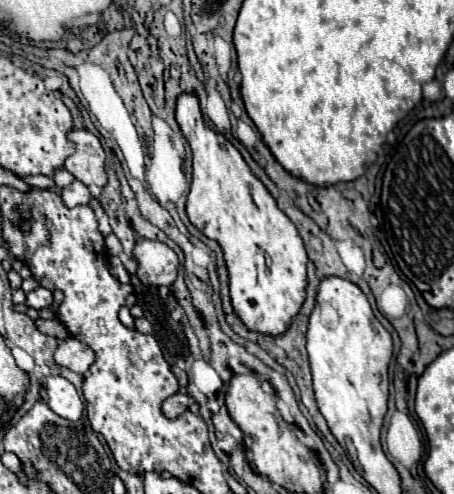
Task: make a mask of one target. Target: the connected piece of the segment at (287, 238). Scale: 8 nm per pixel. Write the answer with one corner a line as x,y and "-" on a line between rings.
187,93
177,99
175,119
193,153
193,181
187,195
189,221
195,229
199,229
205,237
217,241
219,247
223,249
223,259
229,273
229,297
235,315
243,321
243,325
249,331
279,337
289,331
289,327
293,325
297,313
305,303
307,253
303,241
295,225
277,207
275,199
269,195
265,185
251,173
241,153
221,133
215,133
203,123
203,115
199,111
199,99
195,95

